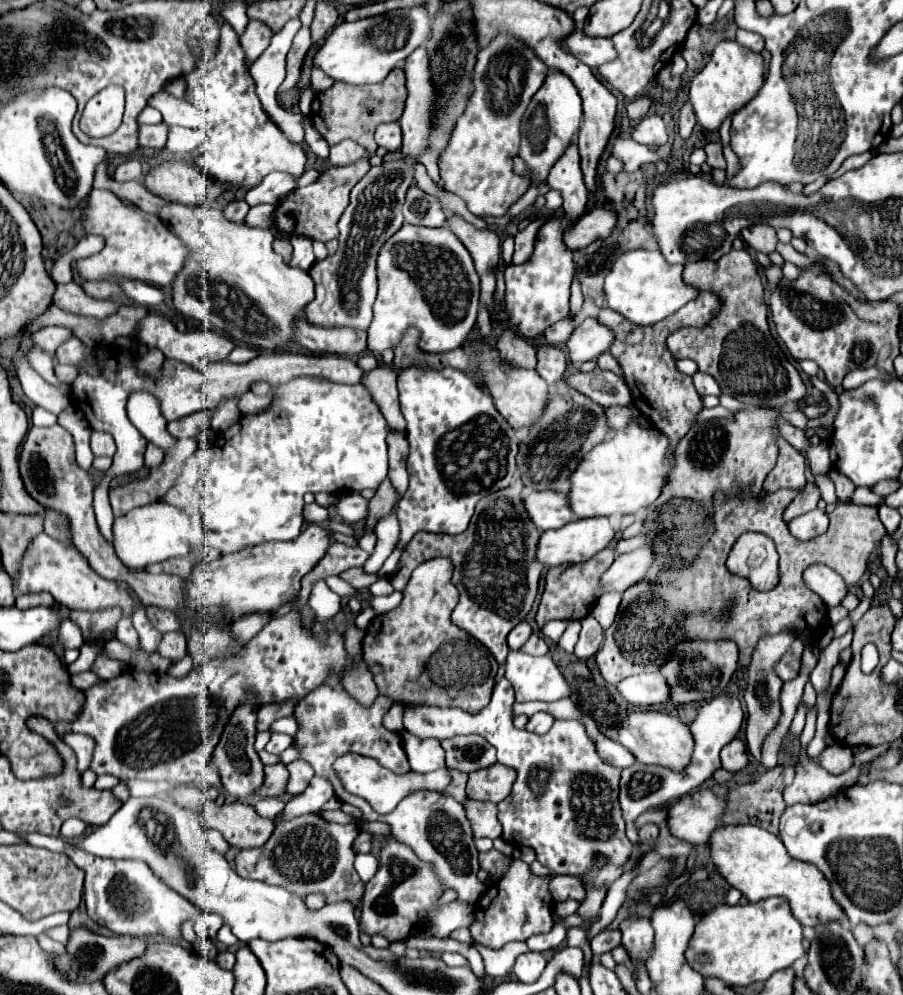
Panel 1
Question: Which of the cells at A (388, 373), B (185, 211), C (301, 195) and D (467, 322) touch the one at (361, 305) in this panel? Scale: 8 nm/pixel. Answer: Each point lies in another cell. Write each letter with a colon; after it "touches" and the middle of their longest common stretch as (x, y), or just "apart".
A: apart
B: touches (314, 292)
C: touches (349, 202)
D: touches (376, 275)

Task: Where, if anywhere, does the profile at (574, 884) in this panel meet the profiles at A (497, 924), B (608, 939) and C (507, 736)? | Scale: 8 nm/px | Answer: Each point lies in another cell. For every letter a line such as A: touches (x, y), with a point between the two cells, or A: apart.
A: touches (549, 891)
B: apart
C: touches (566, 874)

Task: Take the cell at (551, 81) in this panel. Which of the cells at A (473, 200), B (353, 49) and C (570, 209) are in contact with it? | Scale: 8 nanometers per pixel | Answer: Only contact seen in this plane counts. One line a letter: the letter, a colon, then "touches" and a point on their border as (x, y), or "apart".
A: touches (526, 109)
B: apart
C: touches (558, 158)

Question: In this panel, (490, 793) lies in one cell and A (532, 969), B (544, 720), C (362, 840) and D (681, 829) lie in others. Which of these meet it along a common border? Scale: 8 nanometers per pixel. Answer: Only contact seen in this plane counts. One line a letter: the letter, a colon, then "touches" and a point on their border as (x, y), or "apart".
A: apart
B: apart
C: apart
D: apart

